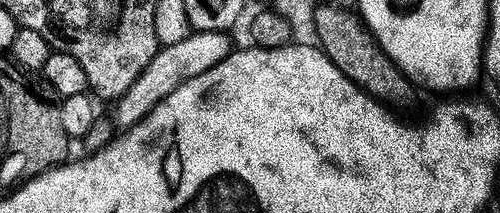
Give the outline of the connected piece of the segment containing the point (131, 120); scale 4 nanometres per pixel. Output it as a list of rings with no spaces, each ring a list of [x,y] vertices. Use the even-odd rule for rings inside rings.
[[[195,31],[181,43],[162,46],[153,63],[145,67],[137,83],[133,83],[127,94],[119,99],[115,107],[117,109],[115,113],[113,112],[114,124],[123,131],[131,129],[134,125],[140,125],[166,97],[177,91],[177,87],[181,87],[189,79],[197,79],[197,75],[205,75],[205,71],[213,71],[213,67],[217,67],[226,57],[231,56],[233,52],[231,35],[227,31],[214,33]]]

